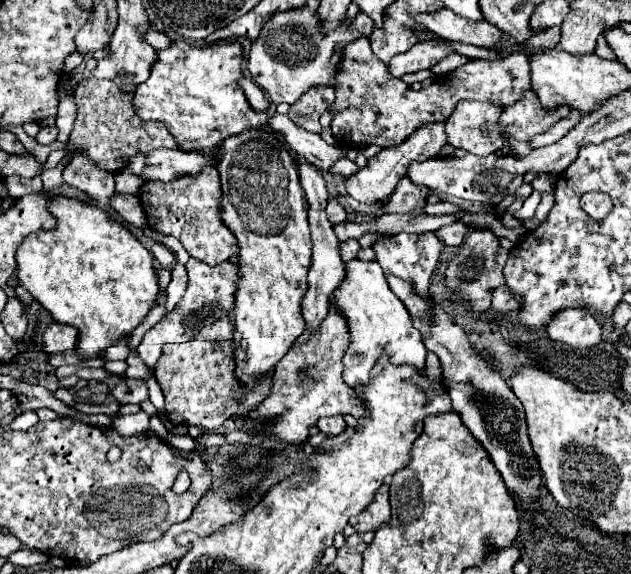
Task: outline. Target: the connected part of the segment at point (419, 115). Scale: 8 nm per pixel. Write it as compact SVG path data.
M361 36L353 40L341 62L337 64L337 86L335 102L327 112L333 114L331 130L337 144L345 148L367 148L379 144L383 148L401 144L413 130L427 122L447 120L459 100L491 100L499 106L511 106L525 92L531 90L529 58L525 54L511 54L501 60L469 60L453 74L435 80L429 88L411 90L403 80L393 80L387 66L373 56L369 38Z

